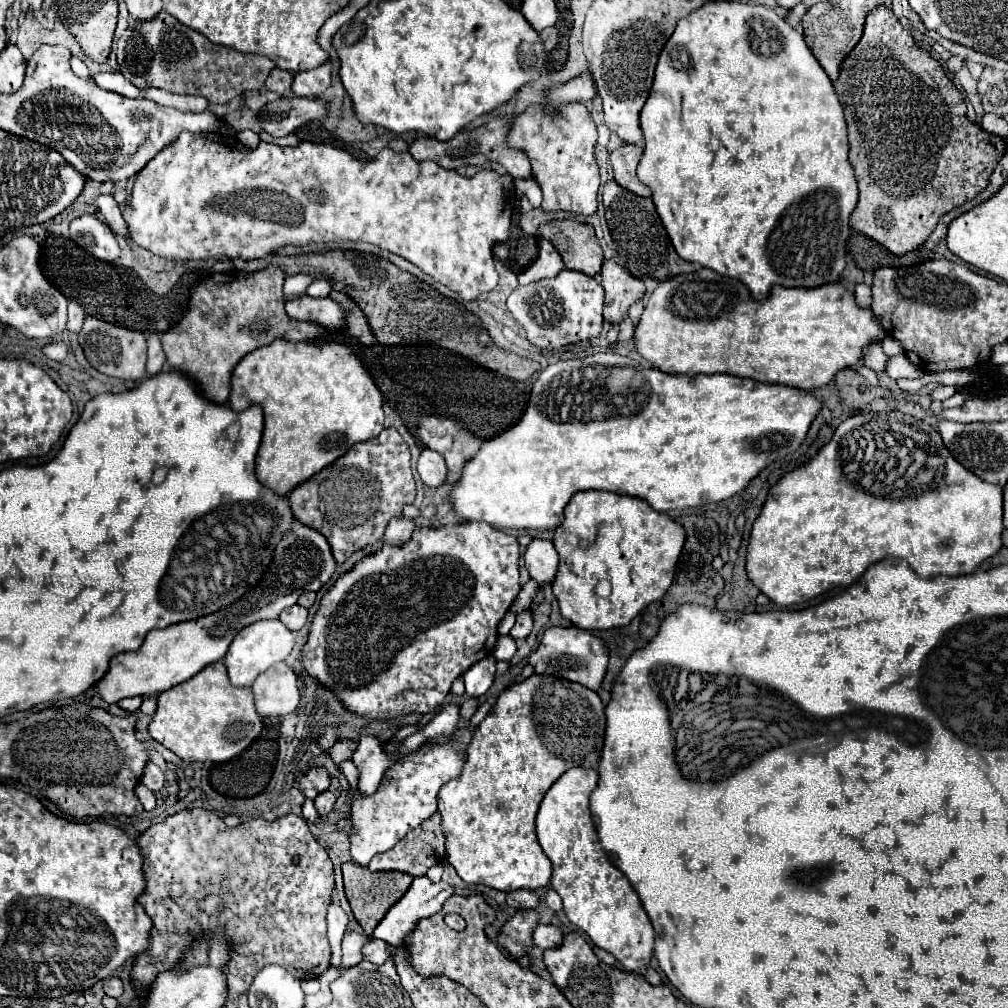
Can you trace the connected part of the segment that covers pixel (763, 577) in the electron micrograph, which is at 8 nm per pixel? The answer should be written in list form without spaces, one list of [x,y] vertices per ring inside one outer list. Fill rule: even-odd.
[[[867,411],[867,413],[857,413],[857,415],[847,417],[833,433],[833,439],[825,447],[821,447],[821,451],[805,467],[799,467],[799,469],[787,473],[771,489],[761,515],[753,523],[753,531],[751,531],[749,547],[747,547],[747,551],[749,551],[747,553],[747,575],[759,587],[759,591],[765,593],[777,605],[793,605],[799,601],[813,599],[837,585],[843,585],[843,587],[853,585],[867,571],[869,565],[873,565],[885,557],[899,557],[899,559],[909,561],[913,571],[917,571],[917,575],[921,575],[921,577],[969,575],[969,573],[973,573],[973,569],[979,563],[983,563],[985,559],[989,559],[991,555],[995,555],[1001,549],[1001,545],[1003,545],[1001,533],[1003,533],[1003,489],[999,485],[987,483],[987,481],[971,475],[949,453],[949,449],[941,441],[939,431],[935,427],[927,425],[925,421],[905,415],[905,413],[899,413],[899,411],[891,411],[891,413]],[[881,441],[887,443],[887,449],[881,449],[881,445],[879,445]]]

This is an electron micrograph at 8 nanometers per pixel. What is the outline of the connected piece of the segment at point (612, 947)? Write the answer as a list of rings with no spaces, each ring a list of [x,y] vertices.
[[[571,767],[569,771],[565,771],[551,785],[551,789],[545,793],[545,797],[541,801],[541,807],[537,813],[537,837],[539,837],[541,849],[553,863],[551,885],[563,899],[563,911],[565,911],[567,919],[575,927],[585,931],[597,947],[609,951],[627,971],[643,973],[643,969],[649,965],[649,961],[653,957],[655,933],[653,933],[653,925],[651,925],[635,889],[631,889],[631,885],[623,877],[623,873],[609,861],[607,853],[603,851],[603,847],[597,839],[597,829],[593,825],[591,811],[589,811],[589,795],[597,787],[597,779],[599,779],[599,775],[595,769]]]

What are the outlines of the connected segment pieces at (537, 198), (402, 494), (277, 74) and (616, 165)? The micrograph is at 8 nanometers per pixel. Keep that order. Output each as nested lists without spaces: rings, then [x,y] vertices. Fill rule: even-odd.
[[[535,179],[515,181],[515,189],[517,189],[517,193],[523,193],[531,201],[533,207],[541,207],[541,189]]]
[[[395,427],[383,429],[369,441],[355,443],[339,461],[291,491],[289,503],[295,519],[319,529],[333,549],[337,563],[365,545],[377,543],[391,517],[399,517],[403,505],[415,499],[411,451]]]
[[[273,69],[267,77],[267,83],[265,83],[267,91],[277,93],[277,95],[289,95],[291,85],[293,85],[293,75],[283,69]]]
[[[623,145],[623,147],[615,149],[609,157],[611,167],[613,167],[613,179],[623,189],[627,189],[639,197],[651,197],[649,187],[645,187],[635,175],[641,153],[643,153],[643,145]]]

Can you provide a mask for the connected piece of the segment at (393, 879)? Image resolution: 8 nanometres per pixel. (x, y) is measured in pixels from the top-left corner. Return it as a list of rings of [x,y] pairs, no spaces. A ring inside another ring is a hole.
[[[355,863],[343,865],[343,883],[345,883],[347,899],[349,899],[349,905],[353,909],[355,919],[359,921],[359,925],[363,927],[367,937],[373,933],[373,929],[385,917],[385,913],[407,893],[411,881],[413,881],[413,877],[407,873],[391,873],[391,871],[373,873],[367,867],[359,867]],[[373,887],[379,887],[379,889],[373,889]]]

